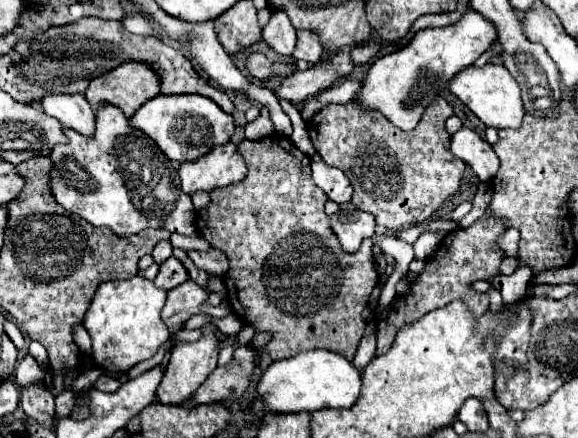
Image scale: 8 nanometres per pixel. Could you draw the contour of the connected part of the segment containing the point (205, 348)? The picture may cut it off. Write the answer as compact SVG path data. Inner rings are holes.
M205 323L201 327L201 337L195 343L179 341L171 347L169 365L167 365L167 371L163 375L161 385L157 389L159 403L179 405L179 403L187 401L193 395L193 391L209 377L209 373L217 367L217 357L219 357L219 347L221 347L221 341L217 339L215 333L217 333L217 325L215 323Z

